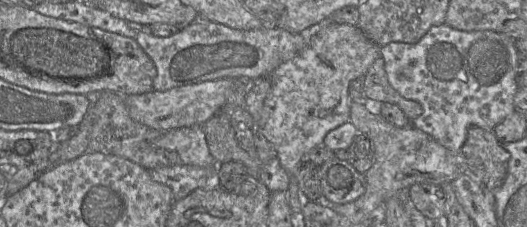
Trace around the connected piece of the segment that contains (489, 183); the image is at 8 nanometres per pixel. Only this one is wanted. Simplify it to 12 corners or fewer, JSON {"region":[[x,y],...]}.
{"region":[[471,126],[461,153],[466,174],[491,192],[511,155],[494,131]]}

